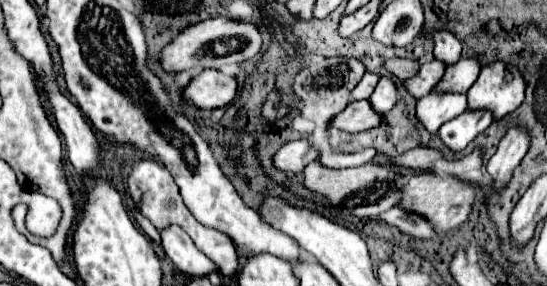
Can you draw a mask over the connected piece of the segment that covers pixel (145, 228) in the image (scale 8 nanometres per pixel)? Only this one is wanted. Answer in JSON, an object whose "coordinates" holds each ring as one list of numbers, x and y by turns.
{"coordinates":[[134,204,135,207,135,217,138,225,141,227,141,230,144,232,144,234,148,235,149,238,157,243,160,248,162,248,161,244,161,237,159,232,155,229,154,225,150,223,148,219,146,219,142,214,140,214,140,210,138,209,138,206]]}

